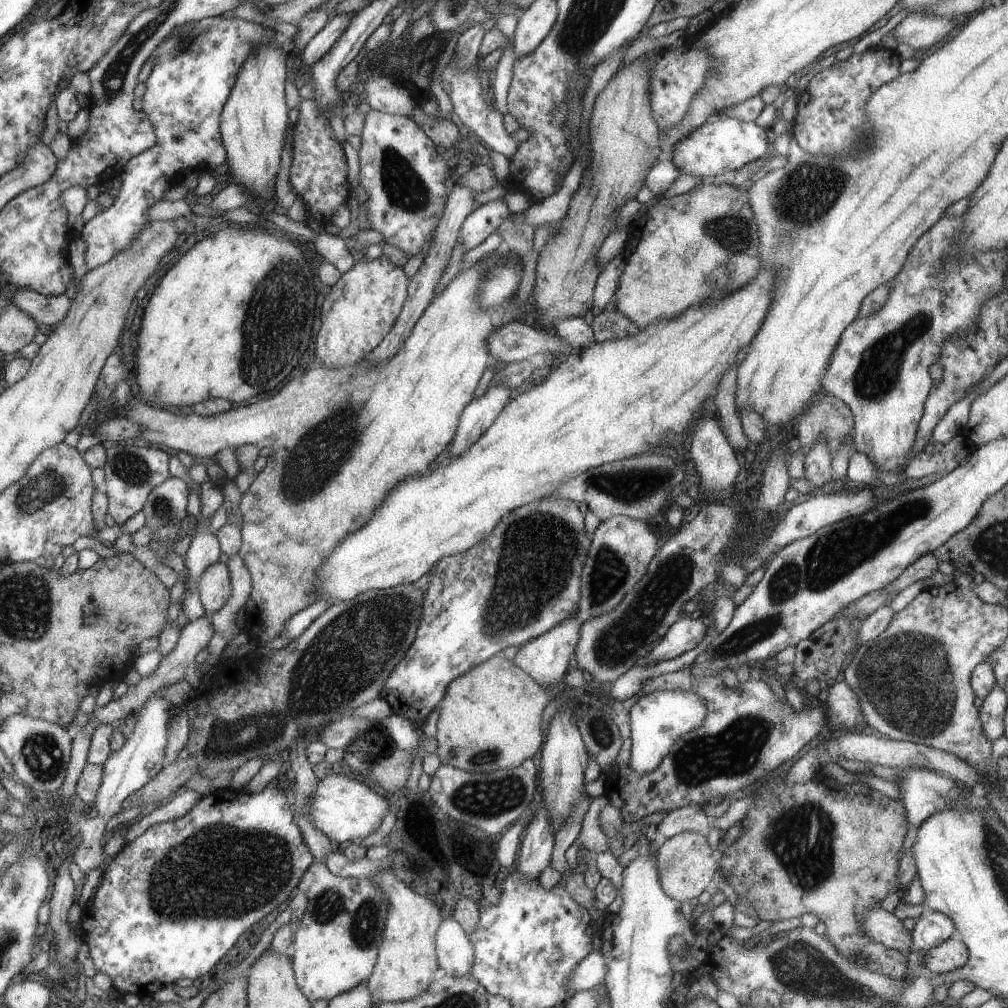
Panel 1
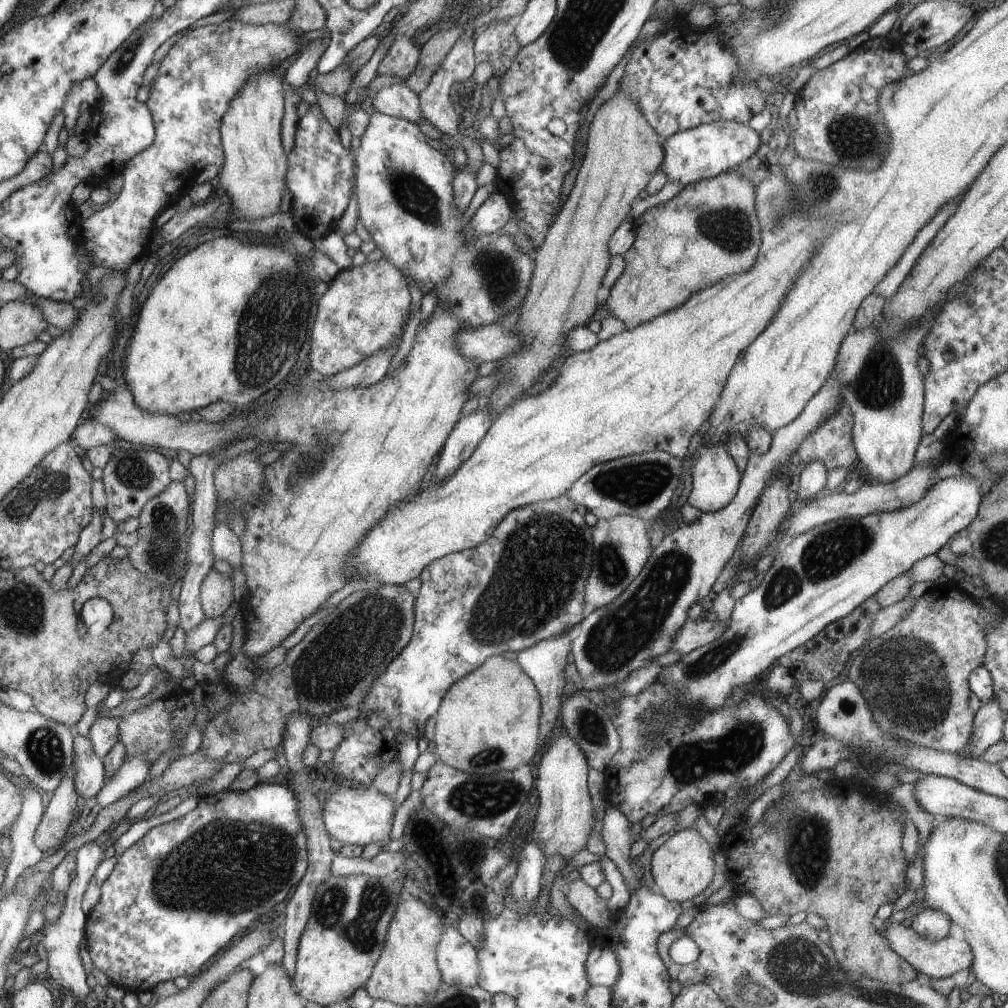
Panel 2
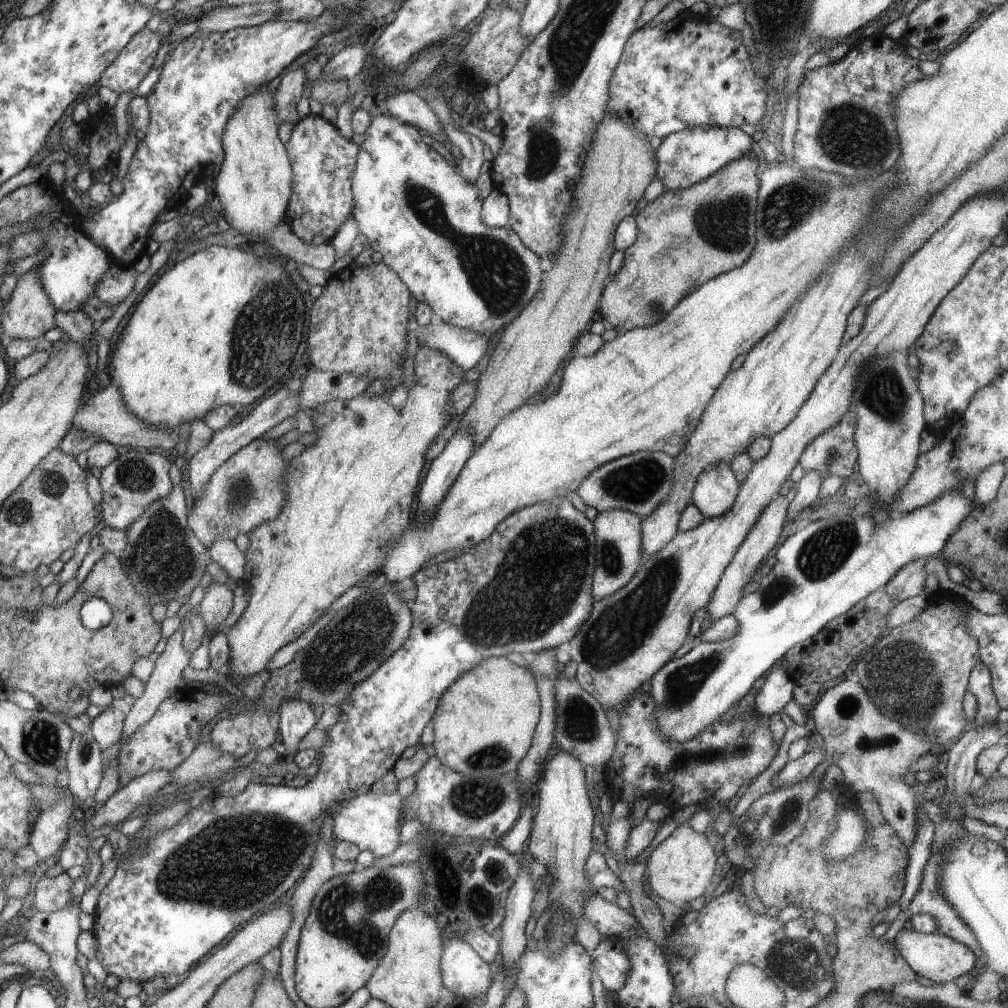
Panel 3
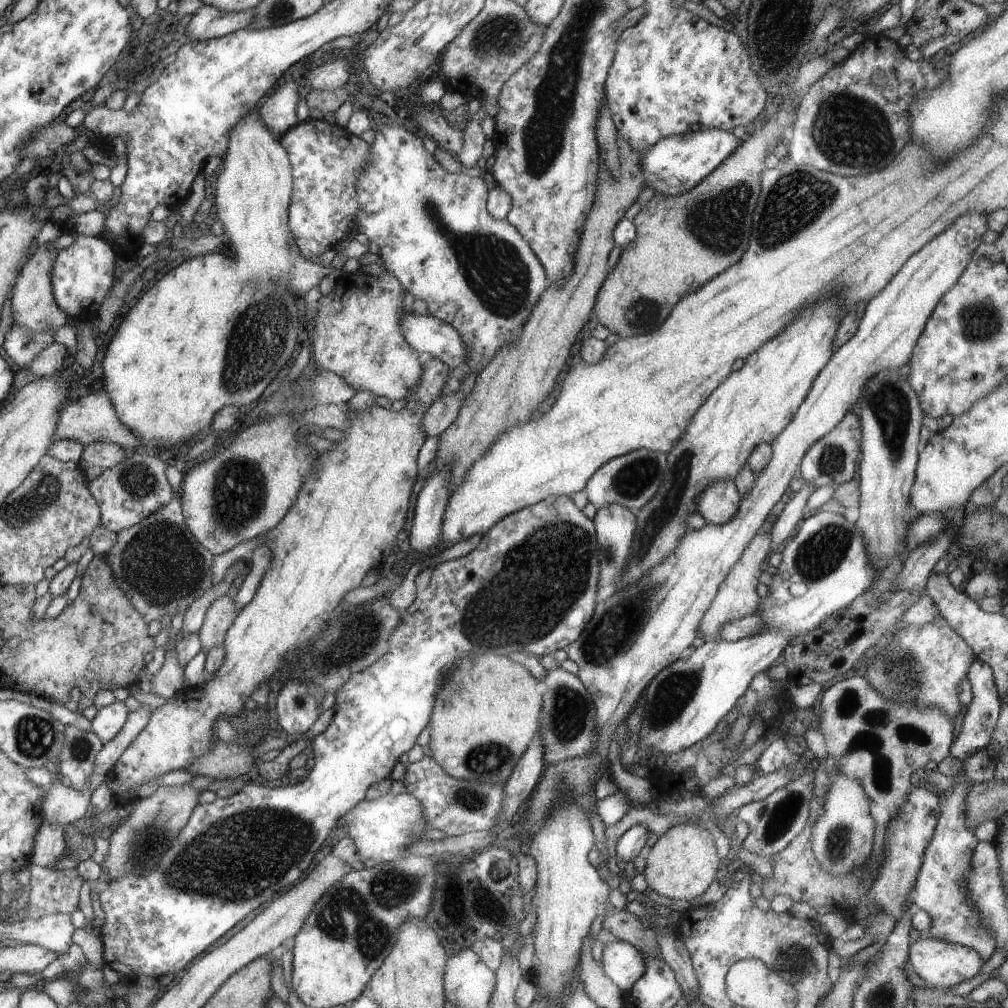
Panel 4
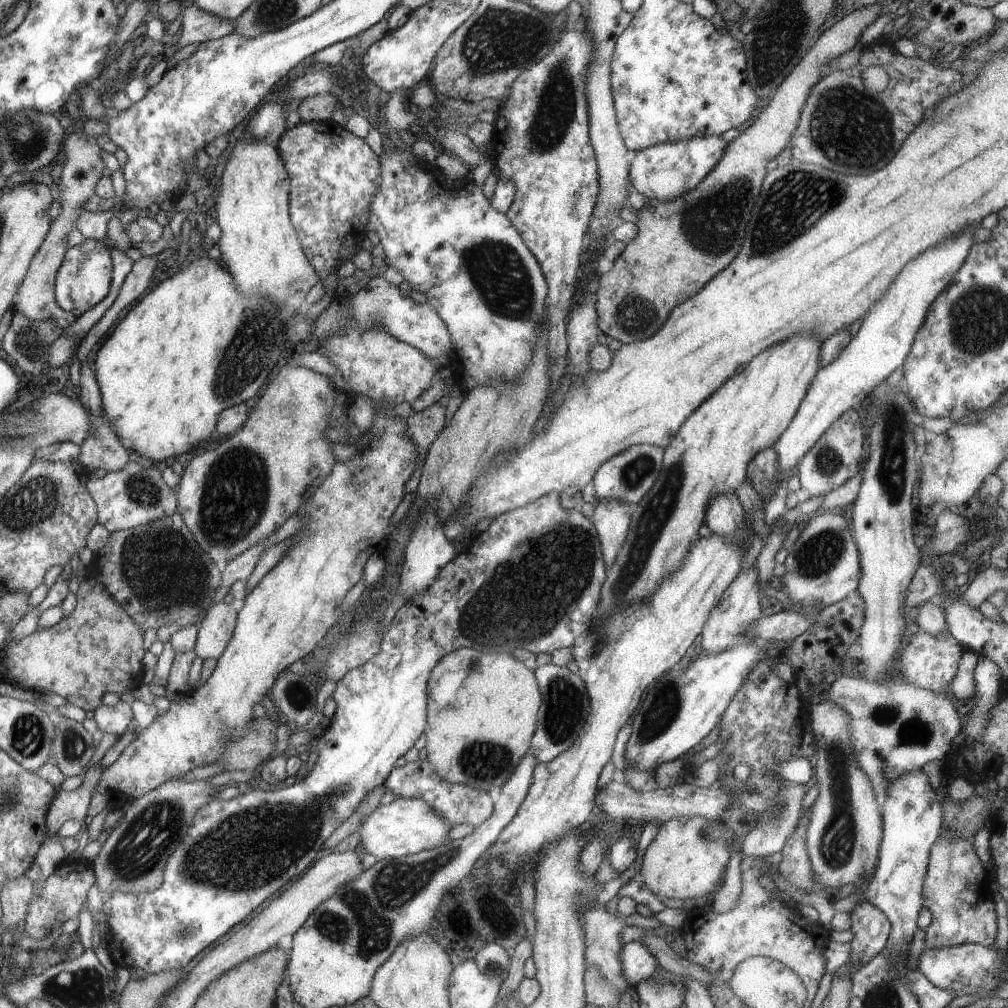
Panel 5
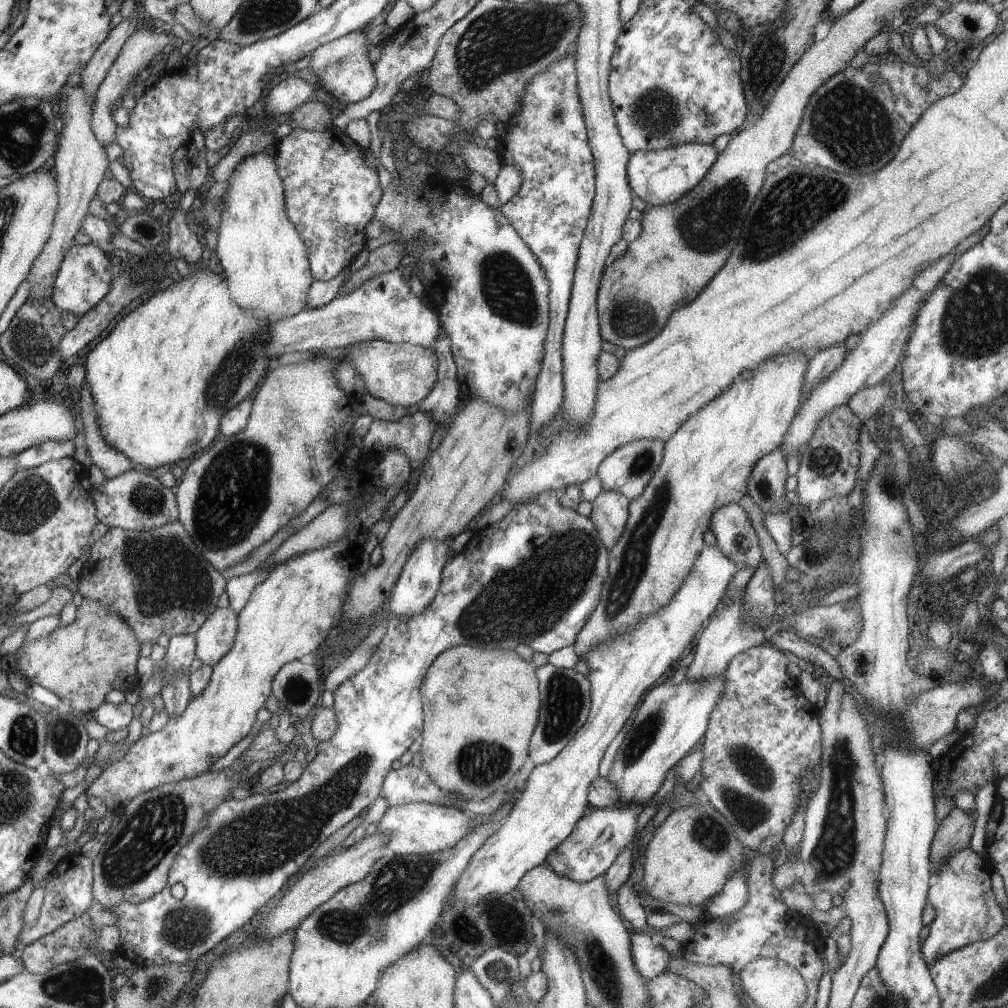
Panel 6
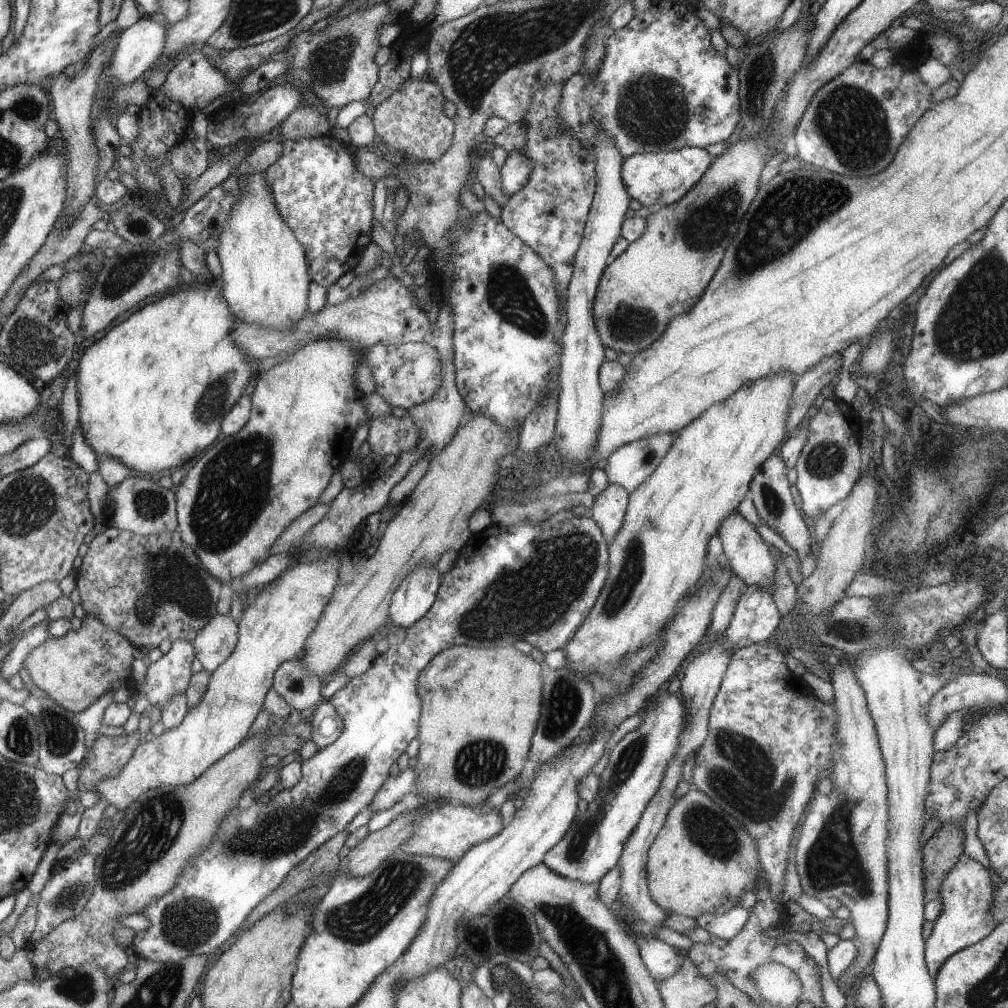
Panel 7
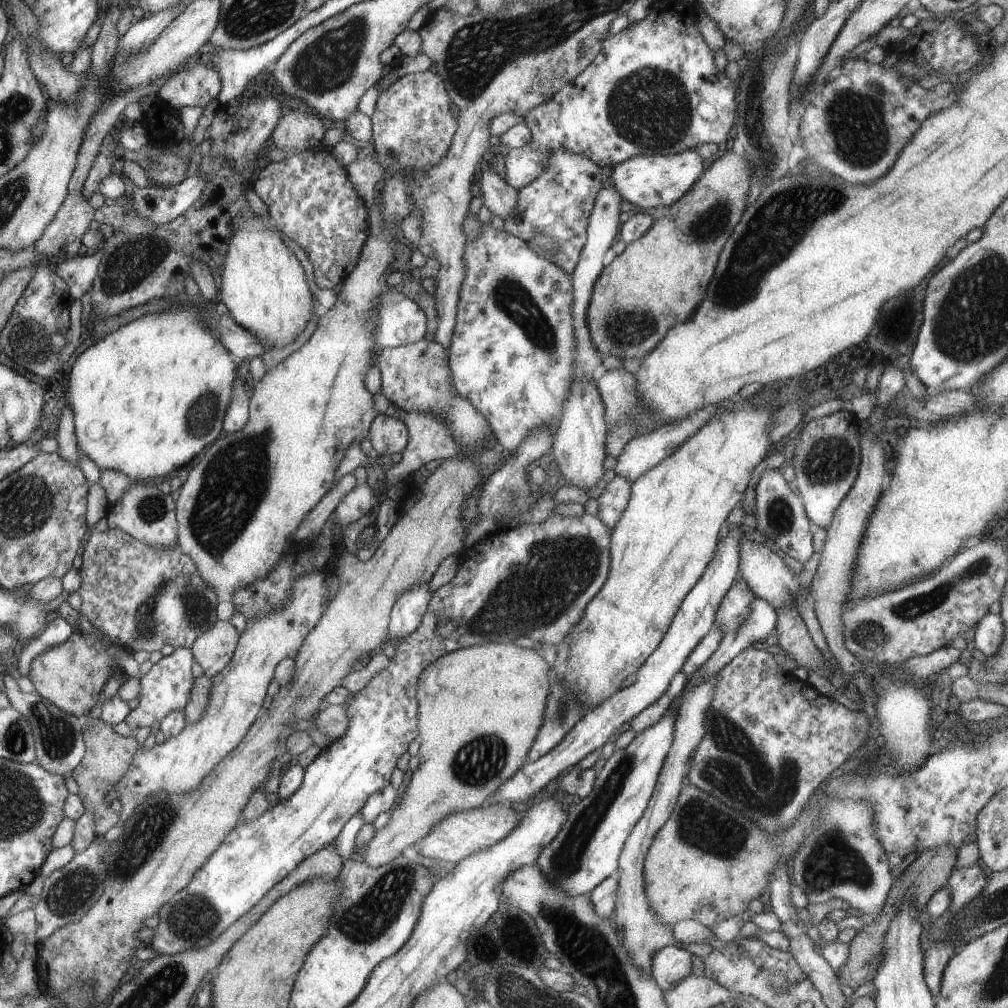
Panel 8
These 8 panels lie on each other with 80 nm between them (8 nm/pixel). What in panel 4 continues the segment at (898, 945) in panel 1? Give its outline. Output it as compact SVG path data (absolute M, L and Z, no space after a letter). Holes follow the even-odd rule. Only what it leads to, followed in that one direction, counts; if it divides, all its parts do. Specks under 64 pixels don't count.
M922 933L918 942L912 942L909 950L909 961L913 970L925 980L928 986L939 989L950 989L954 984L970 980L982 970L985 960L979 952L966 945L955 945L940 939L933 939L928 933Z

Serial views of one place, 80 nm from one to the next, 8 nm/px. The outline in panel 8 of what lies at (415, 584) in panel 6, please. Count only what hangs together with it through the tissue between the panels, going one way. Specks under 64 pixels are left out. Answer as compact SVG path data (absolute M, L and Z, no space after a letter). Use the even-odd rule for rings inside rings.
M428 583L412 587L399 596L391 614L391 639L393 641L406 638L419 627L430 599Z

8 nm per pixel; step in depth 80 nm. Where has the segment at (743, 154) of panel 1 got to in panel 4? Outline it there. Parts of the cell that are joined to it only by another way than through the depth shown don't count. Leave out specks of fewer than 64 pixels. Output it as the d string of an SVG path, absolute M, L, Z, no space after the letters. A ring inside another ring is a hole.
M704 129L692 131L683 135L672 135L660 139L648 148L648 152L641 156L639 162L643 170L645 186L653 188L655 193L673 197L685 191L692 190L703 178L706 178L730 153L733 153L744 139L738 139L728 131L718 129Z

